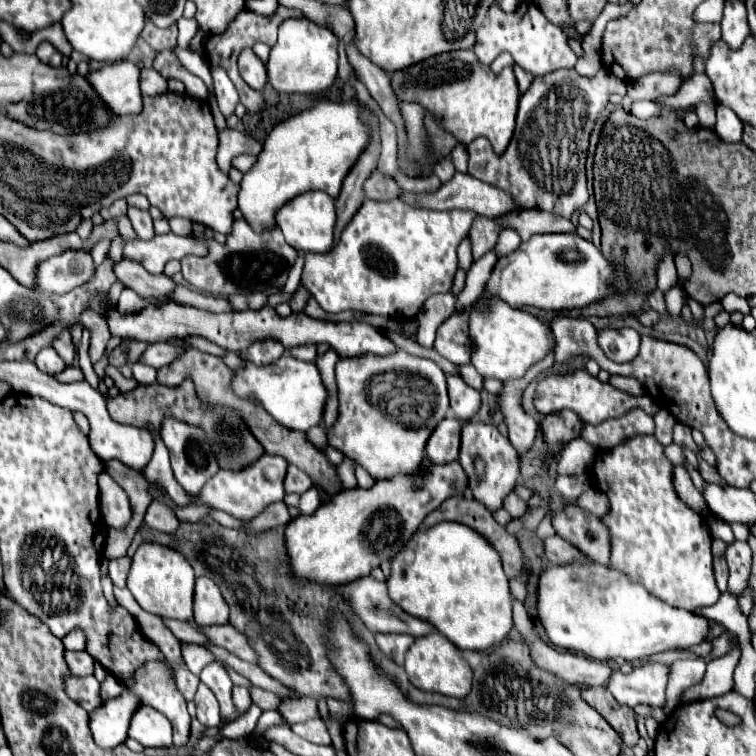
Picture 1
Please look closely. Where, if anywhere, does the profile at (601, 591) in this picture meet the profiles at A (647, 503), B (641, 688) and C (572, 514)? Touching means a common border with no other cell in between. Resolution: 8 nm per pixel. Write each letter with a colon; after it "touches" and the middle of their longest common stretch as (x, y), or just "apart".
A: touches (649, 591)
B: touches (643, 661)
C: touches (601, 563)

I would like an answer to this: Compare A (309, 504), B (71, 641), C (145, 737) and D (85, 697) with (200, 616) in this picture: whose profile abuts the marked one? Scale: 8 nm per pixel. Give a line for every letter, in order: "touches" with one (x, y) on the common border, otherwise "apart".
A: apart
B: apart
C: apart
D: apart

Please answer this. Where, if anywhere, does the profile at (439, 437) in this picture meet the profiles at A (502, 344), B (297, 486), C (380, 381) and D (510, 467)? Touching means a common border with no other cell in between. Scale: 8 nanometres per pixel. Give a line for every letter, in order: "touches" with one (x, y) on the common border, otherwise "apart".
A: apart
B: apart
C: touches (431, 433)
D: touches (460, 442)

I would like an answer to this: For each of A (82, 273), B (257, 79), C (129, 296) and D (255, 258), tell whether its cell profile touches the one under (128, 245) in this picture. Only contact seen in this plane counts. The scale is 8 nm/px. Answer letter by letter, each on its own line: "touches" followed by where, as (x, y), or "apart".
A: apart
B: apart
C: apart
D: touches (195, 254)

